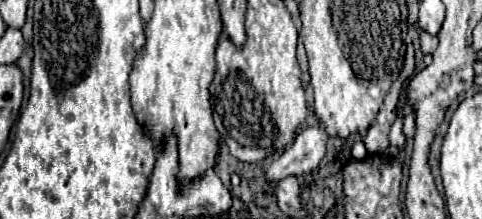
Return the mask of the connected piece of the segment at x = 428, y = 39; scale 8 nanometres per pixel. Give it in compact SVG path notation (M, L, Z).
M419 30L419 36L421 36L421 50L423 54L433 54L435 48L437 48L437 36L425 32L425 30Z

